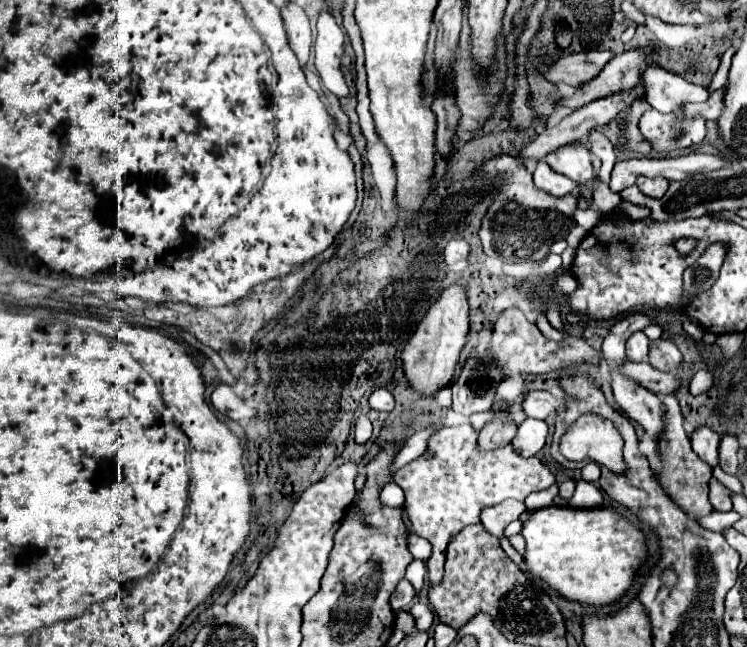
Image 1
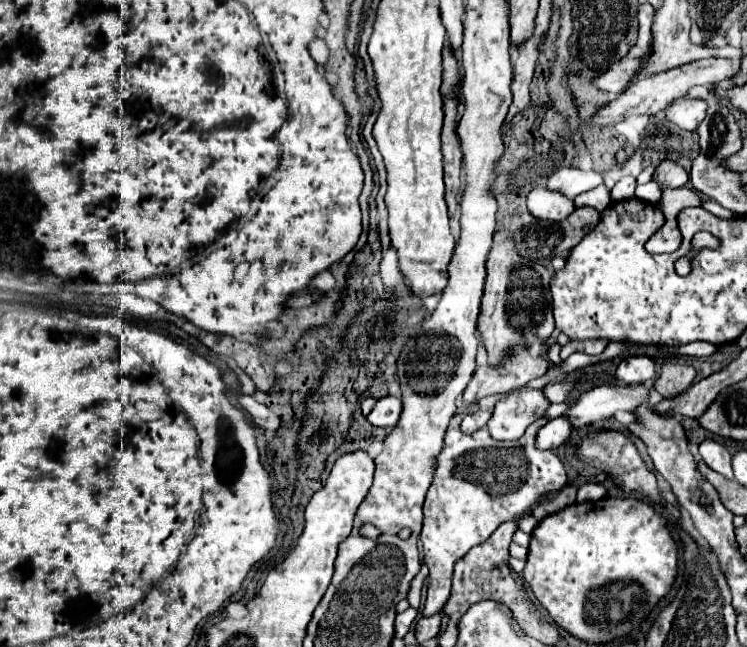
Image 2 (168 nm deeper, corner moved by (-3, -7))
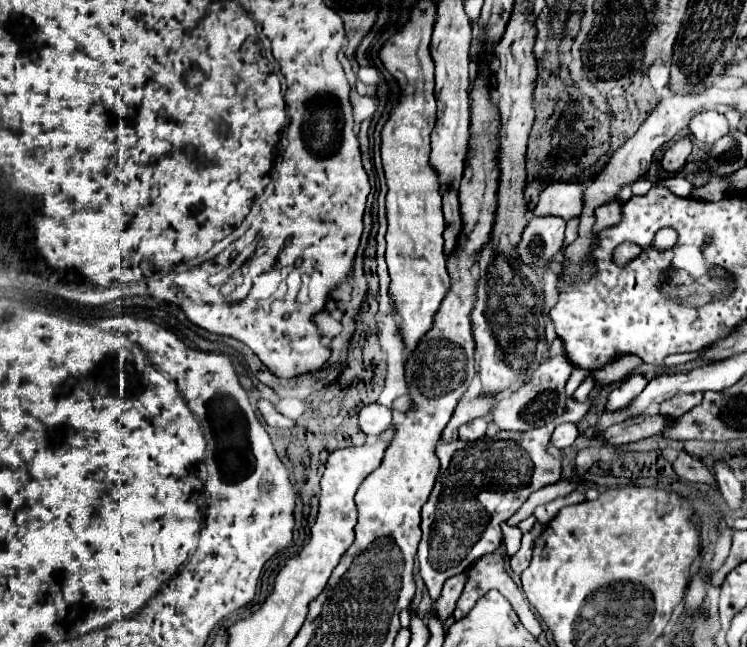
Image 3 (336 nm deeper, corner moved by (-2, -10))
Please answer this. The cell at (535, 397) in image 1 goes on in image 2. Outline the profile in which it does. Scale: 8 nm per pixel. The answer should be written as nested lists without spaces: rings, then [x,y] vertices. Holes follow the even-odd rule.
[[[645,381],[645,385],[601,385],[585,391],[581,397],[569,403],[563,417],[571,421],[575,429],[589,427],[599,419],[613,417],[617,409],[633,411],[641,403],[649,403],[649,393],[653,389],[653,381]]]

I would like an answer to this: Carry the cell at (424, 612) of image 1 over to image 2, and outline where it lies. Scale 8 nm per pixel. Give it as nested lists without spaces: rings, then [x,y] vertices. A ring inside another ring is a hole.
[[[539,419],[533,425],[527,427],[525,435],[517,441],[493,441],[485,427],[477,429],[475,433],[467,435],[459,429],[449,429],[445,435],[445,445],[441,453],[437,455],[437,465],[433,473],[433,483],[427,491],[425,505],[423,505],[423,529],[421,529],[421,541],[423,541],[423,563],[429,567],[429,585],[427,585],[427,599],[421,615],[435,615],[443,609],[445,601],[451,595],[451,575],[453,565],[473,547],[483,543],[503,521],[513,521],[525,513],[531,511],[531,507],[537,503],[537,499],[545,493],[559,491],[567,485],[565,465],[553,451],[539,451],[535,449],[535,433],[545,421]],[[483,481],[491,481],[491,493],[483,485]]]

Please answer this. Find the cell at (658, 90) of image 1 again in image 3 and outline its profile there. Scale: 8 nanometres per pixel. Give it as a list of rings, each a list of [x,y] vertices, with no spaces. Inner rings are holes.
[[[704,112],[704,114],[698,114],[692,118],[688,130],[692,132],[692,138],[700,144],[706,144],[706,146],[712,146],[718,138],[722,138],[730,126],[728,126],[728,120],[718,114],[718,112]]]

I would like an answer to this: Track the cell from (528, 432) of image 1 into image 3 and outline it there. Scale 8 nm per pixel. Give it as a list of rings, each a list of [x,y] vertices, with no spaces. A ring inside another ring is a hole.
[[[560,424],[560,426],[556,426],[556,430],[552,434],[552,444],[556,448],[562,448],[564,450],[564,448],[572,446],[576,438],[578,438],[576,424]]]

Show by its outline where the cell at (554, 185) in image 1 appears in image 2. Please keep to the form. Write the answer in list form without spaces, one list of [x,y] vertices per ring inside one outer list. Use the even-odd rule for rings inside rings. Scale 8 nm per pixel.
[[[537,185],[531,189],[531,193],[527,195],[527,207],[535,217],[555,219],[555,221],[567,217],[575,209],[571,199],[563,197],[563,193],[547,189],[545,185]]]

